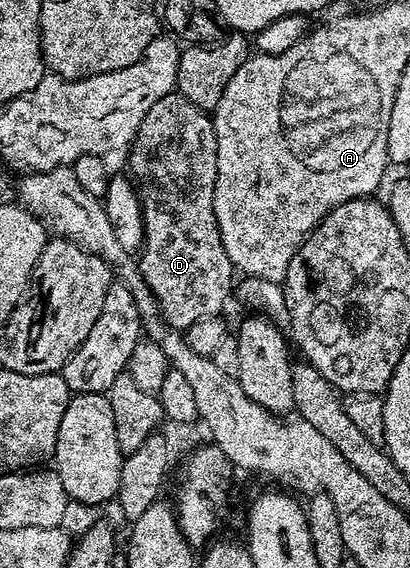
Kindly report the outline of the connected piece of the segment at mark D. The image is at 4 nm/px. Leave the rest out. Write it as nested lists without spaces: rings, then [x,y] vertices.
[[[177,91],[171,92],[149,108],[127,154],[126,172],[133,178],[133,188],[139,195],[143,216],[143,243],[137,253],[138,269],[155,297],[162,324],[175,331],[186,331],[193,323],[218,318],[227,296],[231,297],[233,293],[233,266],[225,251],[225,243],[221,243],[221,231],[217,227],[217,215],[213,207],[217,183],[214,120],[208,110],[189,103],[189,99]]]

